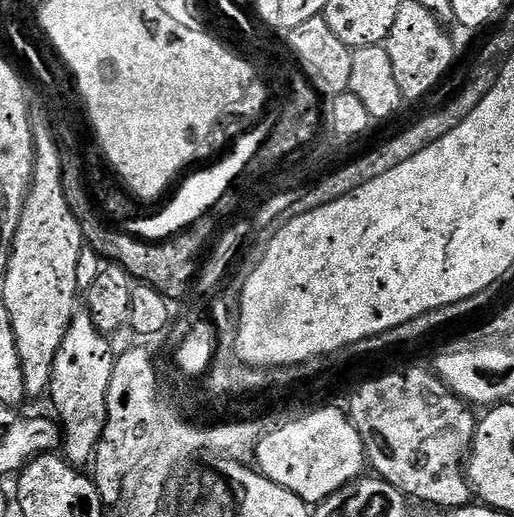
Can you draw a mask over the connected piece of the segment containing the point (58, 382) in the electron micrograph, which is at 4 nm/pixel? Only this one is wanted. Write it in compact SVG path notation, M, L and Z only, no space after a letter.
M77 310L70 325L66 329L66 337L62 337L62 345L54 357L52 366L52 380L48 386L52 403L56 406L59 422L62 424L63 446L62 455L73 465L91 464L96 454L96 446L102 437L104 426L108 420L108 390L110 377L114 373L117 356L111 355L112 347L109 336L103 335L90 321L87 310Z

